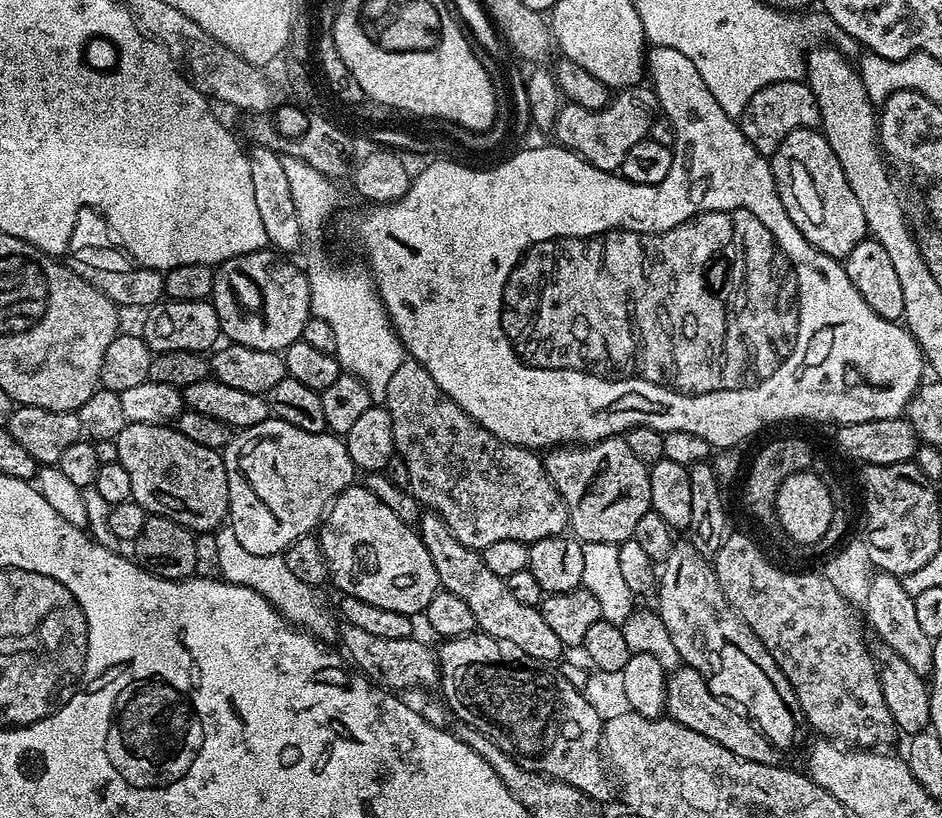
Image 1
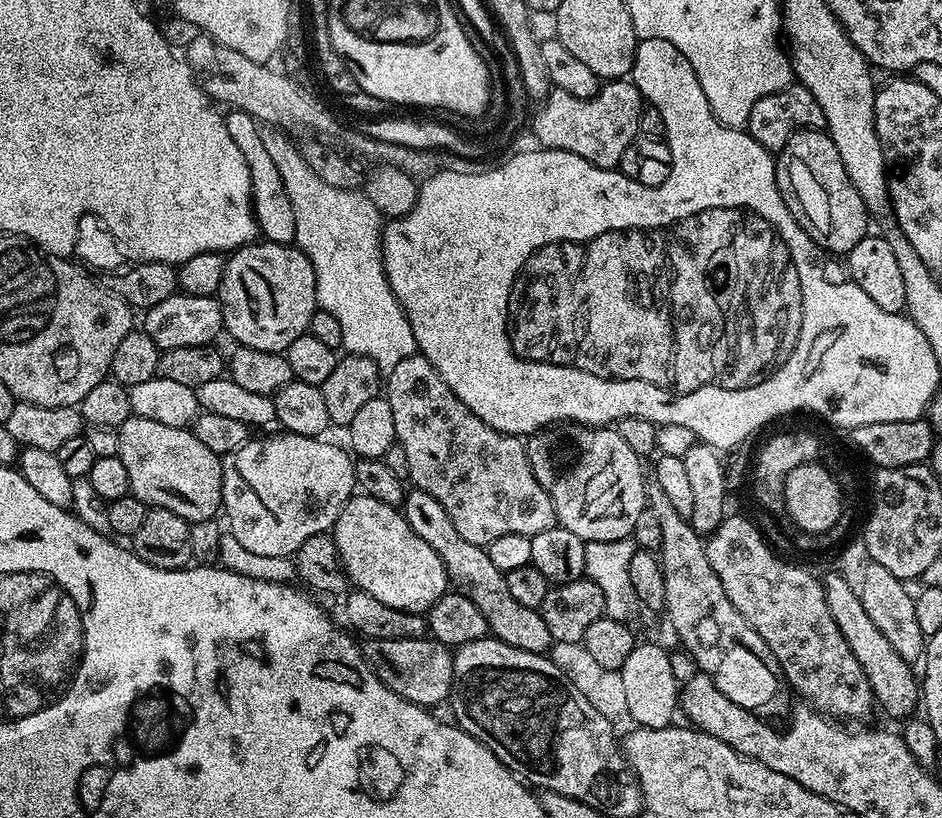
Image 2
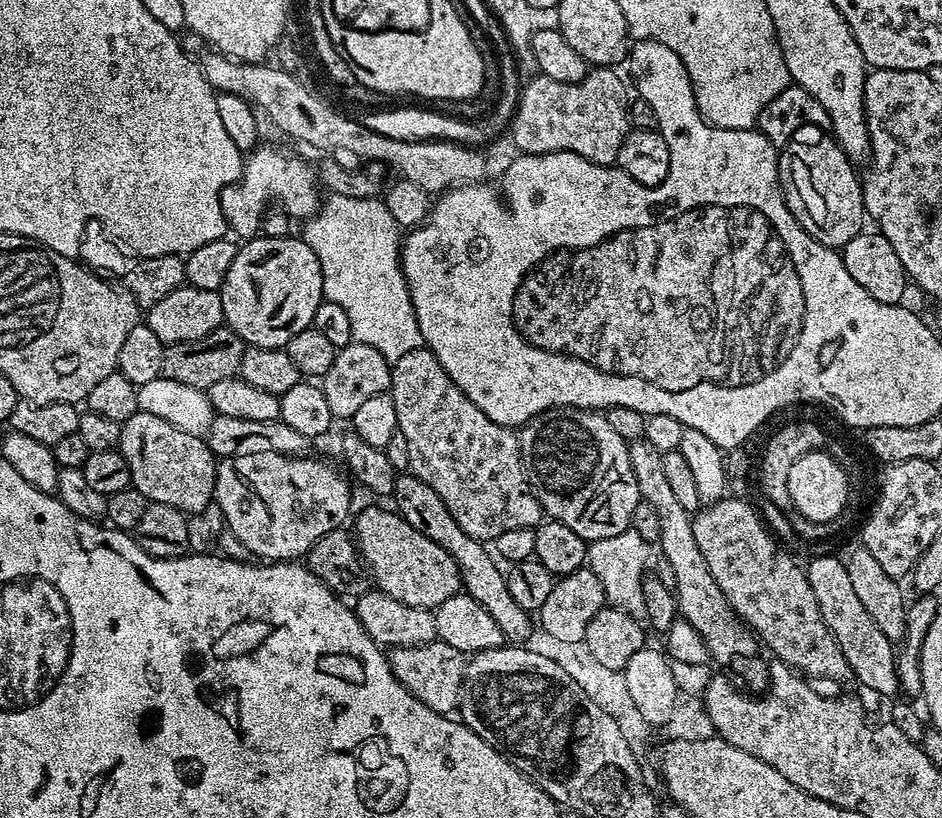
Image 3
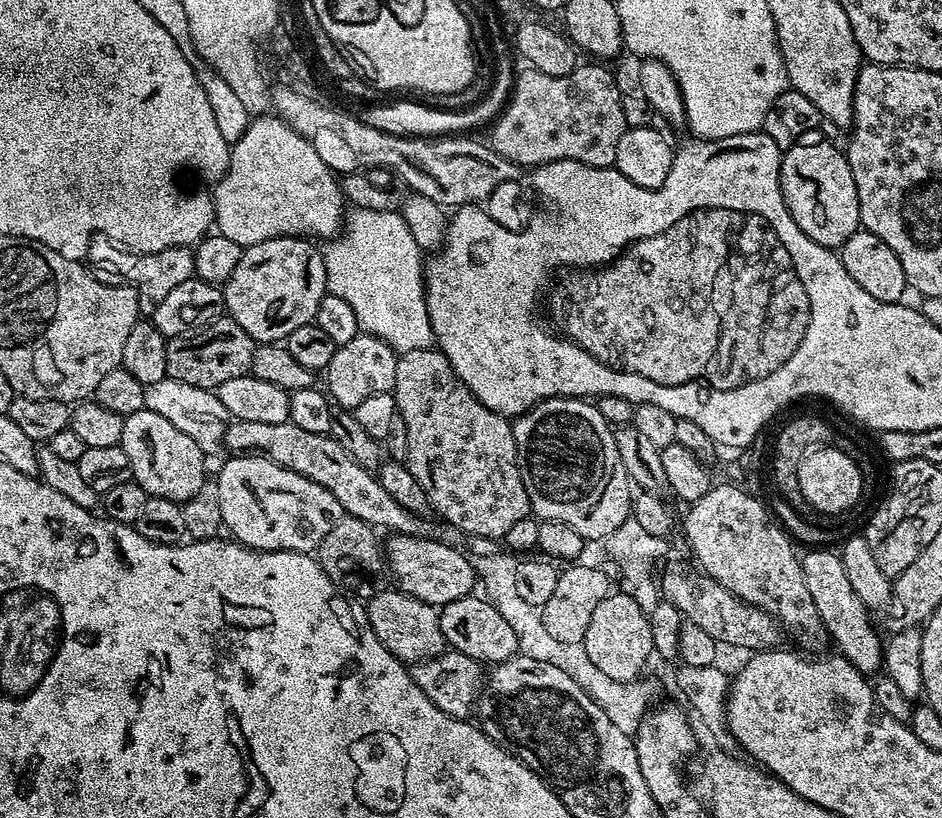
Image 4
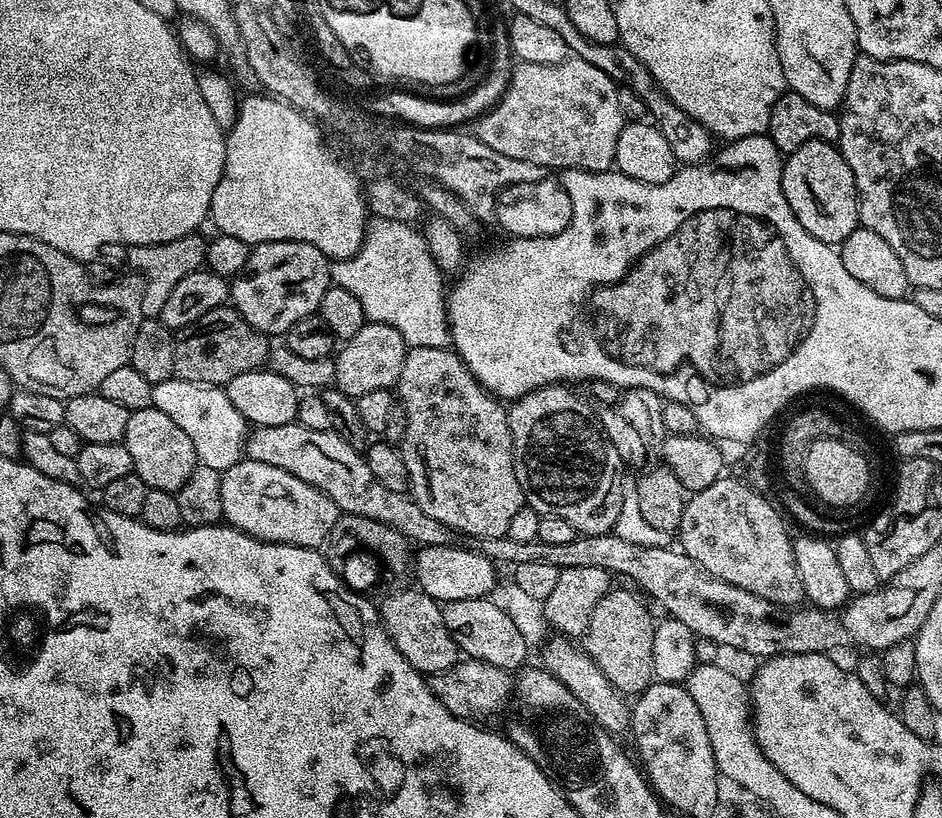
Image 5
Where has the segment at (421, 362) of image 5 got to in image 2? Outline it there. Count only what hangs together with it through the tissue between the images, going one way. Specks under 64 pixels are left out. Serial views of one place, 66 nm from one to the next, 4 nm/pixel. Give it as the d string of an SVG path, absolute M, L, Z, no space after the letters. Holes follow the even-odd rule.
M419 354L402 358L394 370L386 374L386 399L394 410L396 443L406 452L409 463L409 481L426 494L438 498L438 503L450 514L450 522L466 542L487 546L502 534L522 534L532 537L557 523L556 511L550 494L542 490L534 470L530 468L525 441L518 436L508 436L494 430L442 382L438 370Z

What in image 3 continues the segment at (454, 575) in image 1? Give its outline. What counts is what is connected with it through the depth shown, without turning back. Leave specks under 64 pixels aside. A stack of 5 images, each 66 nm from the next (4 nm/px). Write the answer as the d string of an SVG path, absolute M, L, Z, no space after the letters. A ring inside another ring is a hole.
M411 474L397 475L390 500L391 503L396 503L395 511L403 520L410 522L410 526L414 526L418 534L426 534L426 538L438 542L438 546L442 546L442 550L446 550L446 554L454 558L462 577L463 591L494 617L494 622L498 622L502 629L505 641L516 646L523 645L534 632L533 617L526 610L522 610L518 602L514 602L508 589L507 575L496 567L489 549L481 541L466 534L466 530L462 530L458 522L454 522L454 514L446 510L446 502L442 502L442 498L438 498L438 494L434 494L434 490L426 486L426 482Z

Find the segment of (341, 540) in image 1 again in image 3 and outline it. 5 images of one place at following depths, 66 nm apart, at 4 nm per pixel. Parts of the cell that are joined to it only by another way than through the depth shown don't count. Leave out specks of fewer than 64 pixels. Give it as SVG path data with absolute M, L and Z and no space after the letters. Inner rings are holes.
M364 508L357 511L356 528L354 527L354 539L356 548L360 551L360 559L364 561L365 569L370 573L375 587L386 593L390 598L402 602L406 606L418 606L429 610L436 609L439 604L446 602L446 598L454 598L454 594L461 591L462 577L454 558L438 546L426 534L418 534L410 522L406 522L395 511L387 512L384 508Z

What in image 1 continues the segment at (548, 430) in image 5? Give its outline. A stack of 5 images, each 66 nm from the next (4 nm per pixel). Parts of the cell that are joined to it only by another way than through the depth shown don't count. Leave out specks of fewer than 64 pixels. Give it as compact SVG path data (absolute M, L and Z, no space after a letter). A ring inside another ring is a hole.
M609 436L607 440L597 440L595 444L584 447L557 446L543 457L543 462L558 494L562 494L566 502L571 535L583 543L610 543L619 546L625 540L632 539L634 526L638 526L642 514L651 509L649 465L634 458L630 446L626 446L620 436Z

